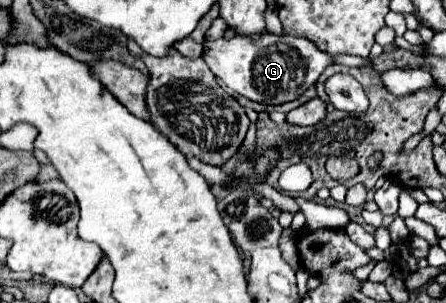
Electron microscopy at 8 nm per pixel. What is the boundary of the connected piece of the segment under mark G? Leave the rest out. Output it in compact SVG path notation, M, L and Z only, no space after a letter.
M234 35L232 39L206 41L204 61L210 71L232 91L258 103L278 105L298 99L308 87L316 83L320 73L332 63L330 55L318 51L314 43L302 37L288 35Z

